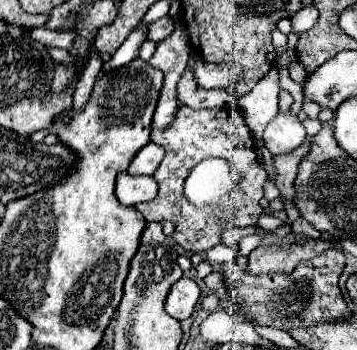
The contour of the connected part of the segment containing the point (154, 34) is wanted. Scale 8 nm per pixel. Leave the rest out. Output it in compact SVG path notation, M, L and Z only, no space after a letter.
M162 16L160 20L152 22L150 24L150 30L148 30L148 40L152 42L160 42L164 38L168 38L174 30L174 20L170 16Z

